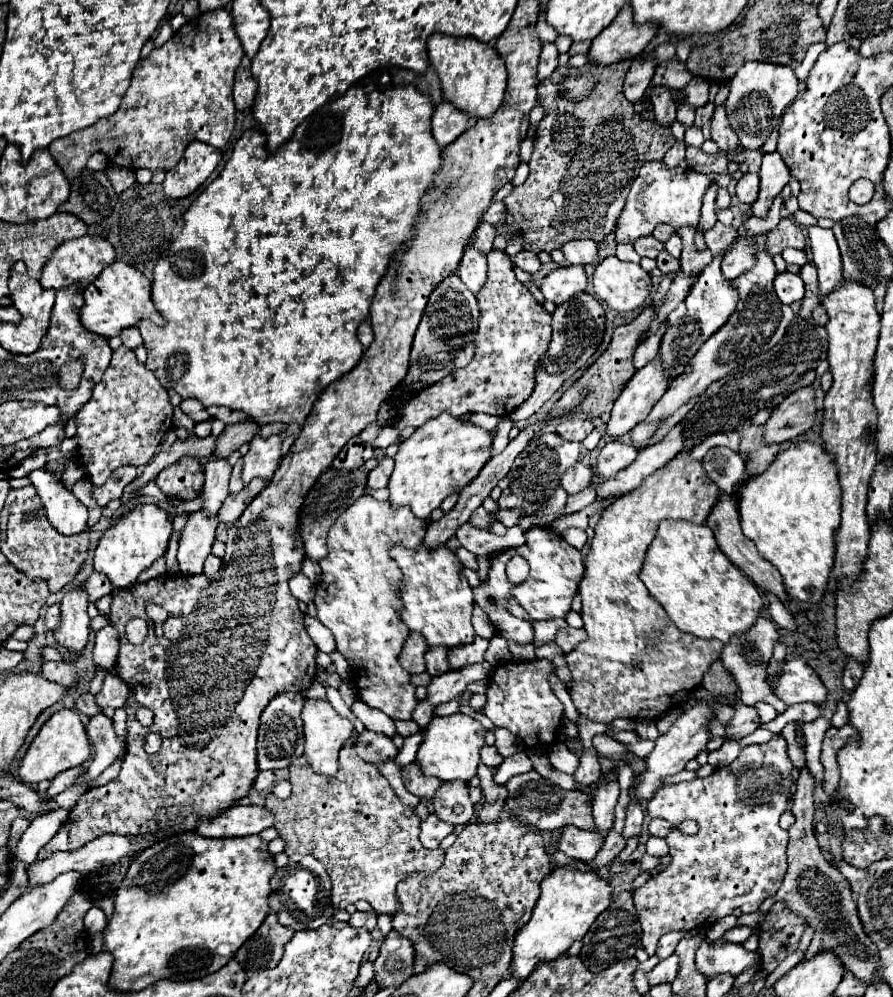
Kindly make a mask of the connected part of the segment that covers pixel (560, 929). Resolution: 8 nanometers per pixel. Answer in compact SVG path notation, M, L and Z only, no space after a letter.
M575 865L557 867L541 883L541 897L533 909L531 921L519 929L511 975L525 979L539 961L553 961L565 953L575 941L581 941L593 921L611 905L613 889L607 879L599 877L593 869L579 869Z

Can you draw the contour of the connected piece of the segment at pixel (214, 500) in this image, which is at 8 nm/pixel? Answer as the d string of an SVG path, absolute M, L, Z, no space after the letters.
M213 457L205 465L205 487L199 495L199 499L205 501L203 513L217 515L219 507L229 495L229 477L231 477L231 465L225 457Z

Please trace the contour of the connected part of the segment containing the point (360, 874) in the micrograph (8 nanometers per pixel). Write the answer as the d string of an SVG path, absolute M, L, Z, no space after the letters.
M353 735L341 749L339 771L333 777L315 773L305 757L299 757L289 767L293 793L289 799L267 795L265 807L277 817L275 829L285 839L285 853L299 863L299 853L309 853L319 859L331 881L335 909L345 909L351 903L367 901L375 913L393 915L399 909L395 887L415 871L437 871L443 865L445 851L429 851L419 841L421 819L415 807L399 801L387 779L375 765L361 761L355 753L357 737Z

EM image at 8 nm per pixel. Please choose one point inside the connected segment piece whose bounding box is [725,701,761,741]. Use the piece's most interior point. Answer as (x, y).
(746, 720)

